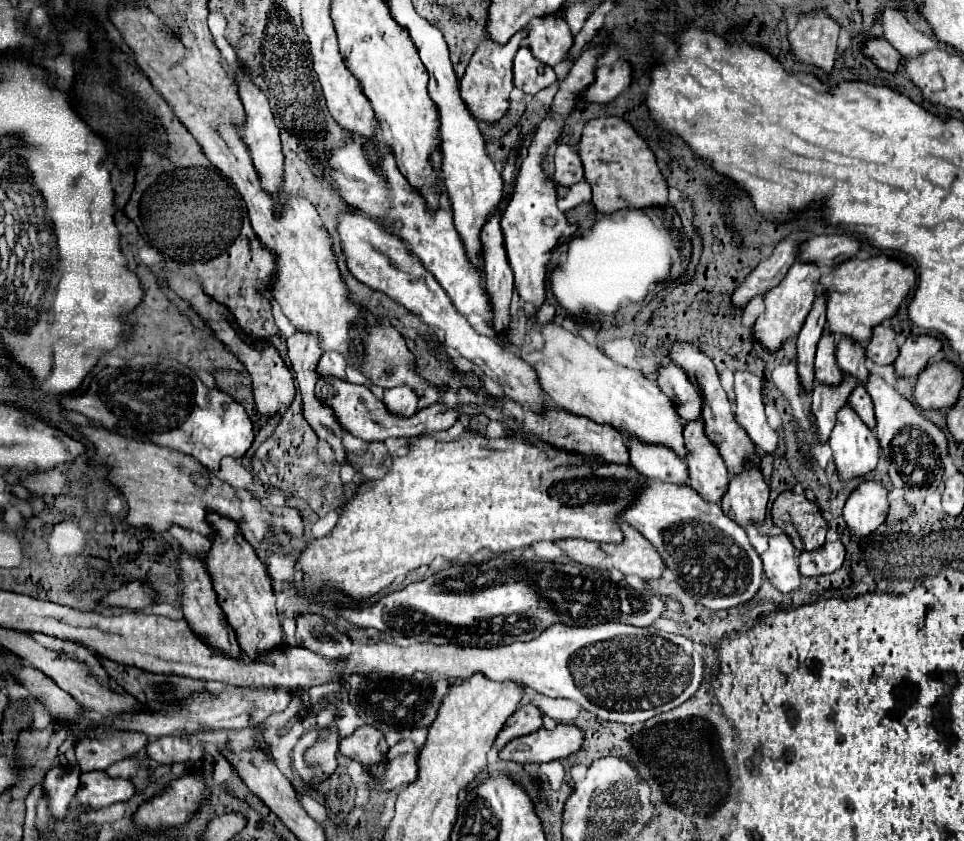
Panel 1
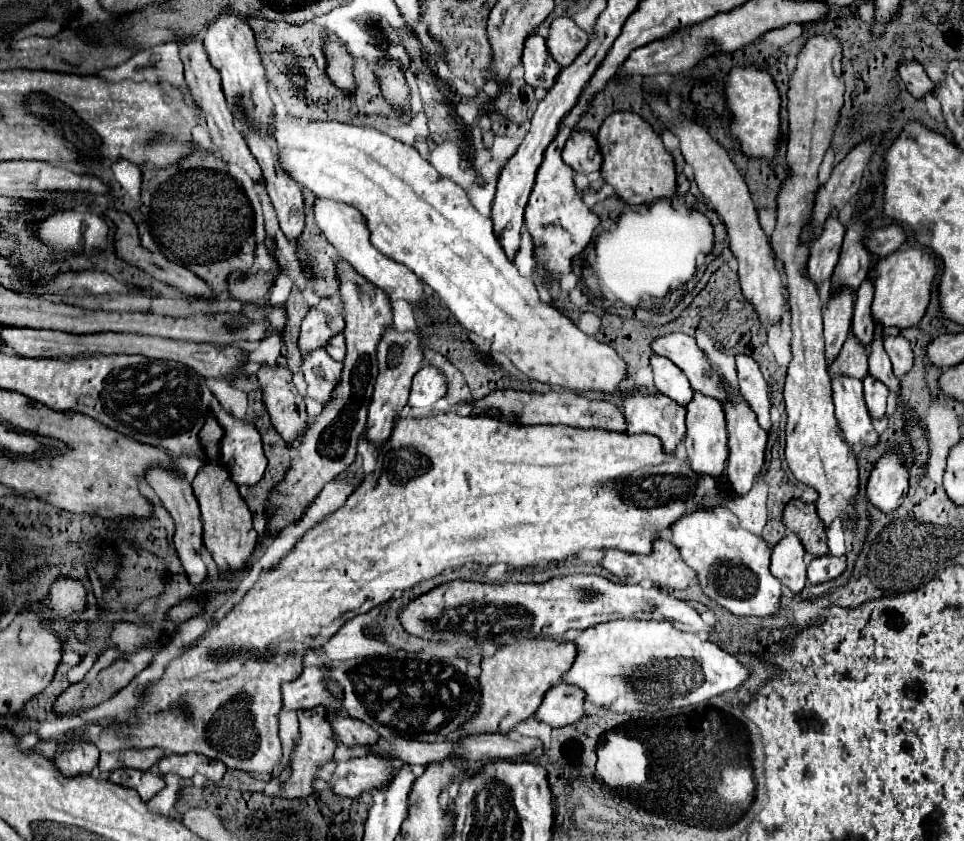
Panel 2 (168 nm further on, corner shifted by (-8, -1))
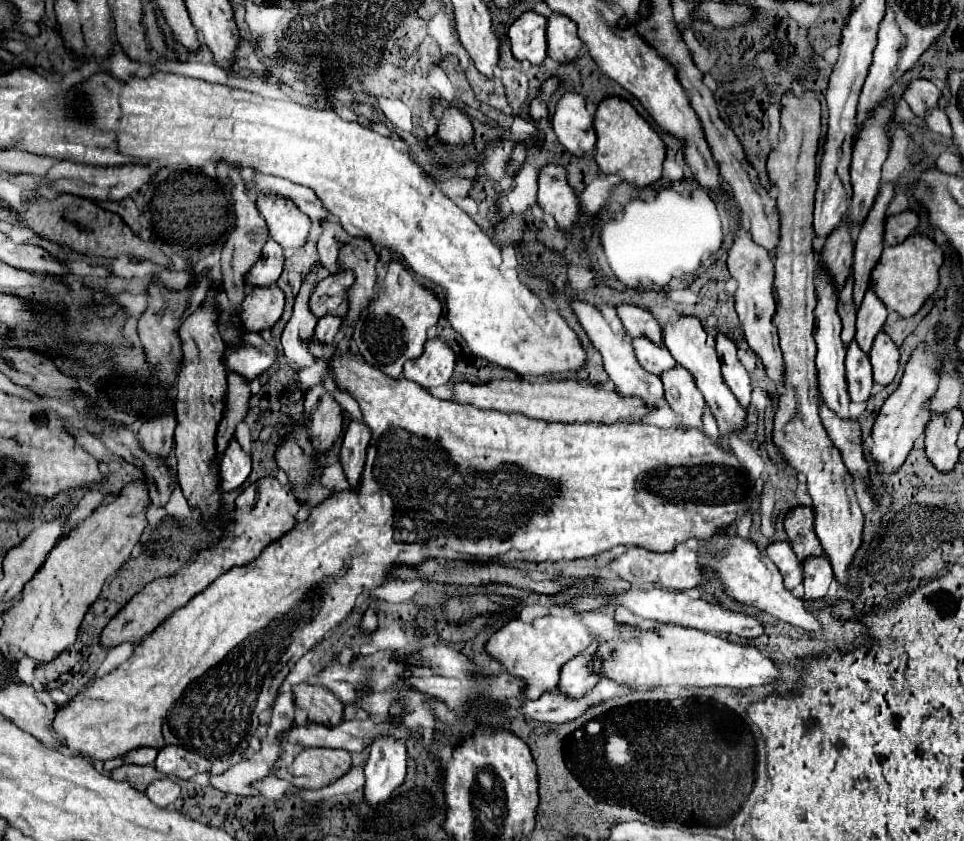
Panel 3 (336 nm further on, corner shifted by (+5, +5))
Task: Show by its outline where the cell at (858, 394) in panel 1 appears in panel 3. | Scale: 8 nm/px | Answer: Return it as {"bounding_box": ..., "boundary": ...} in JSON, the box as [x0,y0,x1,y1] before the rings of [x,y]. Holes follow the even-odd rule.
{"bounding_box":[845,341,873,403],"boundary":[[[855,341],[847,349],[845,359],[847,369],[847,385],[849,385],[849,397],[853,403],[863,403],[871,397],[873,387],[873,373],[869,357],[855,345]]]}

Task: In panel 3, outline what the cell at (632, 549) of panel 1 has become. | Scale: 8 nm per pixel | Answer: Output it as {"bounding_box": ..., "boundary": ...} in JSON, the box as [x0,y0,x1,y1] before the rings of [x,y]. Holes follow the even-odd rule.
{"bounding_box":[609,545,703,591],"boundary":[[[677,545],[673,551],[667,551],[667,553],[653,553],[653,551],[647,551],[641,547],[629,547],[621,557],[613,559],[609,563],[609,567],[621,579],[625,579],[629,583],[637,583],[637,585],[643,585],[643,583],[657,585],[659,583],[659,587],[671,589],[671,591],[687,591],[687,589],[693,589],[703,583],[703,571],[697,563],[697,555],[695,555],[695,551],[691,551],[685,545]]]}

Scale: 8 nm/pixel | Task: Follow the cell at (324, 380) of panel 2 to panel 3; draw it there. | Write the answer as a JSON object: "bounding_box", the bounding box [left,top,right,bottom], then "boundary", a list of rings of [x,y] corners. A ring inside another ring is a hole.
{"bounding_box":[281,265,317,373],"boundary":[[[317,265],[313,269],[313,273],[307,275],[307,279],[305,279],[305,283],[303,283],[303,287],[301,287],[297,299],[295,299],[293,317],[289,319],[289,323],[287,323],[287,327],[281,335],[285,357],[287,357],[287,361],[289,361],[289,365],[295,373],[299,373],[301,369],[317,363],[317,361],[313,361],[313,353],[309,353],[305,349],[305,337],[313,337],[315,323],[317,323],[317,317],[307,307],[309,295],[313,291],[315,275],[317,275]]]}

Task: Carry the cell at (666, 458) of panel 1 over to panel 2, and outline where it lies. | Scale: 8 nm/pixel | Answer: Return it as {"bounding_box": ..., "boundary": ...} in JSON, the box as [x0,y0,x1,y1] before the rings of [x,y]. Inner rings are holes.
{"bounding_box":[622,387,686,453],"boundary":[[[632,387],[626,395],[622,395],[622,409],[624,409],[626,425],[628,425],[626,433],[632,433],[632,435],[636,435],[636,433],[652,433],[652,435],[660,437],[666,453],[674,453],[678,441],[684,439],[684,435],[686,435],[686,425],[684,425],[686,409],[680,403],[666,397],[666,395],[648,393],[646,389]]]}

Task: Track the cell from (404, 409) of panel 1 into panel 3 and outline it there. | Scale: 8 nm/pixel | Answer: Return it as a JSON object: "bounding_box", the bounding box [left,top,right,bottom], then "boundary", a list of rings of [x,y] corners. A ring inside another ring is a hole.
{"bounding_box":[403,339,455,389],"boundary":[[[439,339],[427,341],[421,357],[411,359],[403,367],[403,377],[419,383],[425,389],[449,383],[453,375],[455,353]]]}

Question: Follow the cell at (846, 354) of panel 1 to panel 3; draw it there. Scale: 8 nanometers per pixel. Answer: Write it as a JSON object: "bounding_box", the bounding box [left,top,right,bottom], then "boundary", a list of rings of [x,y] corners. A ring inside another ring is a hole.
{"bounding_box":[853,183,893,309],"boundary":[[[893,183],[883,185],[881,193],[875,199],[873,209],[869,211],[853,249],[853,303],[859,309],[863,295],[869,287],[869,273],[877,265],[883,251],[883,223],[885,209],[893,199]]]}

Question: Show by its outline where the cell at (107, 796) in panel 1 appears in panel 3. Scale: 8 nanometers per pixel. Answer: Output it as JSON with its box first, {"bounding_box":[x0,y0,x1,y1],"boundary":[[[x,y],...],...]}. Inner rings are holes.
{"bounding_box":[111,765,163,791],"boundary":[[[121,765],[111,771],[111,777],[117,781],[127,781],[137,791],[145,791],[153,779],[161,779],[163,775],[153,765]]]}

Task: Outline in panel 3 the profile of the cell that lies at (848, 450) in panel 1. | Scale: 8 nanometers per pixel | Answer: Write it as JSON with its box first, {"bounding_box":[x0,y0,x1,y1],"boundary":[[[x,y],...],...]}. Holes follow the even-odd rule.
{"bounding_box":[815,271,849,419],"boundary":[[[817,271],[815,275],[815,287],[817,287],[817,307],[815,307],[815,341],[817,341],[817,371],[819,371],[819,391],[829,409],[837,413],[841,419],[849,419],[849,393],[847,393],[847,379],[845,379],[845,347],[841,343],[841,321],[837,315],[837,291],[831,283],[831,279]]]}

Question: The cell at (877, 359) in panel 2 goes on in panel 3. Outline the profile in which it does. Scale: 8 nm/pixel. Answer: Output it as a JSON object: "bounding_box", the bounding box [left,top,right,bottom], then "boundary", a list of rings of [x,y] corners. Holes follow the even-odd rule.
{"bounding_box":[855,289,887,353],"boundary":[[[867,289],[865,299],[857,311],[857,333],[855,333],[855,341],[861,347],[861,351],[869,353],[871,343],[875,339],[875,335],[881,331],[883,323],[887,319],[887,309],[885,305],[877,299],[877,295]]]}

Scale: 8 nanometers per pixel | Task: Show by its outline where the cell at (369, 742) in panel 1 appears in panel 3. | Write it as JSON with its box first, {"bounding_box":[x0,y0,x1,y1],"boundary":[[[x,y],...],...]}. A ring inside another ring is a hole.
{"bounding_box":[293,683,343,727],"boundary":[[[299,683],[293,689],[295,693],[295,705],[299,709],[305,709],[309,715],[309,721],[321,723],[325,727],[339,725],[343,721],[343,703],[329,693],[323,687],[313,687],[307,683]]]}

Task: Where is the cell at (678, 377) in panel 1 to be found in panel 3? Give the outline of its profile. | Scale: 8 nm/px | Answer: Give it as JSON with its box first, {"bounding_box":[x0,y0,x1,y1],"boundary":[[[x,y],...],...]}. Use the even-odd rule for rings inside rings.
{"bounding_box":[633,337,675,375],"boundary":[[[643,337],[633,339],[633,349],[635,349],[635,357],[637,357],[639,365],[649,373],[661,375],[661,373],[665,373],[665,369],[673,369],[673,365],[675,365],[675,361],[667,349],[661,349]]]}

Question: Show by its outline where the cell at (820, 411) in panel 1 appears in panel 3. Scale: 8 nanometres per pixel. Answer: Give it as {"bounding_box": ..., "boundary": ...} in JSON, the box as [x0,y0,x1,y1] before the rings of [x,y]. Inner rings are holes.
{"bounding_box":[837,277,855,347],"boundary":[[[849,277],[841,295],[839,295],[839,301],[837,301],[837,313],[841,317],[841,325],[843,325],[843,331],[841,331],[841,339],[843,339],[843,345],[849,347],[849,343],[853,341],[853,335],[855,335],[855,307],[853,307],[853,299],[851,299],[851,287],[853,287],[853,279]]]}

